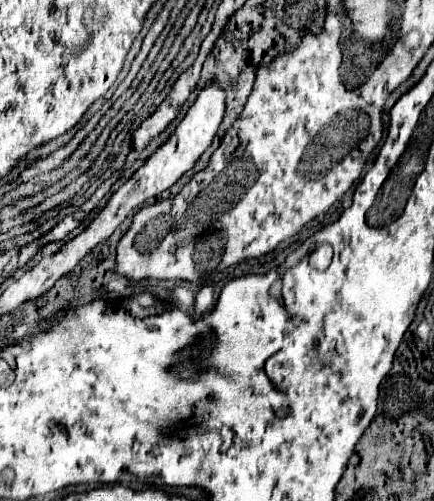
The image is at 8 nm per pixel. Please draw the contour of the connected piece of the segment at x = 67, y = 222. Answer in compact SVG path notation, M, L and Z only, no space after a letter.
M68 215L64 217L48 235L46 235L46 241L58 241L58 239L64 239L72 229L76 229L80 225L78 219L74 219L74 215Z

